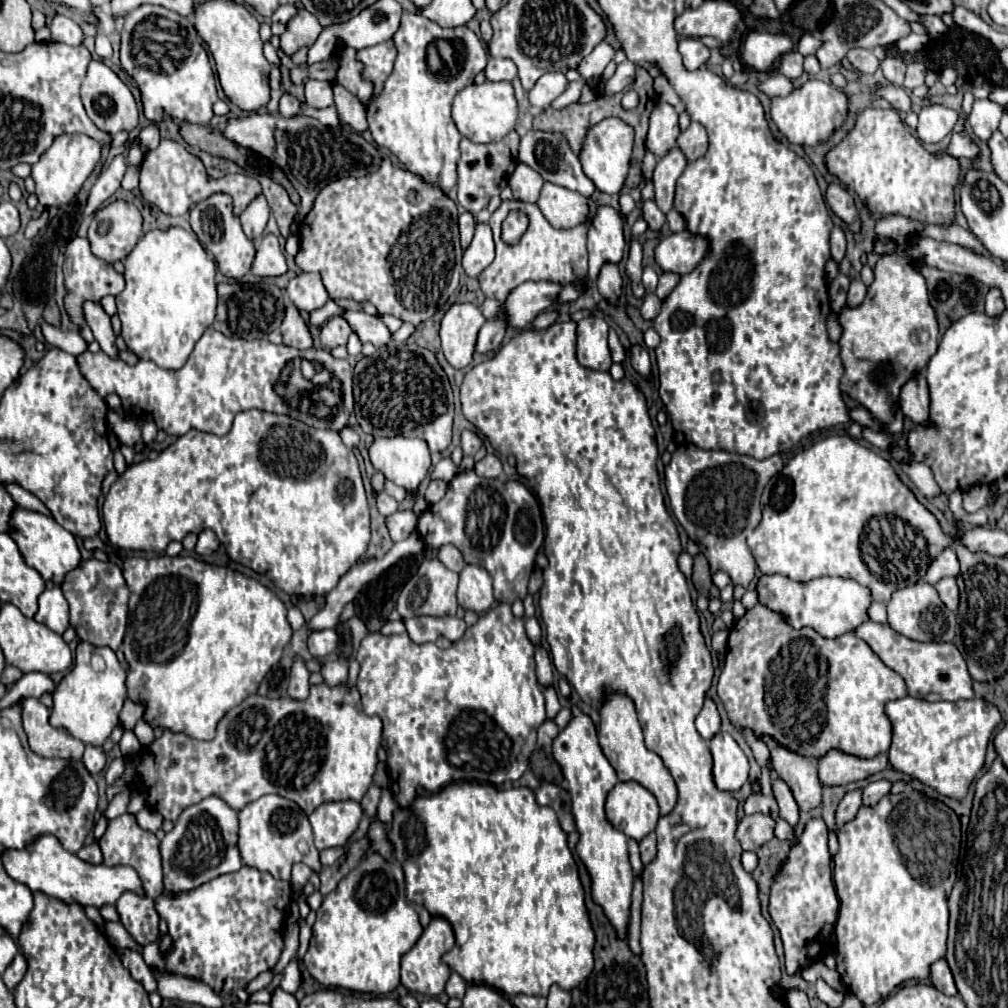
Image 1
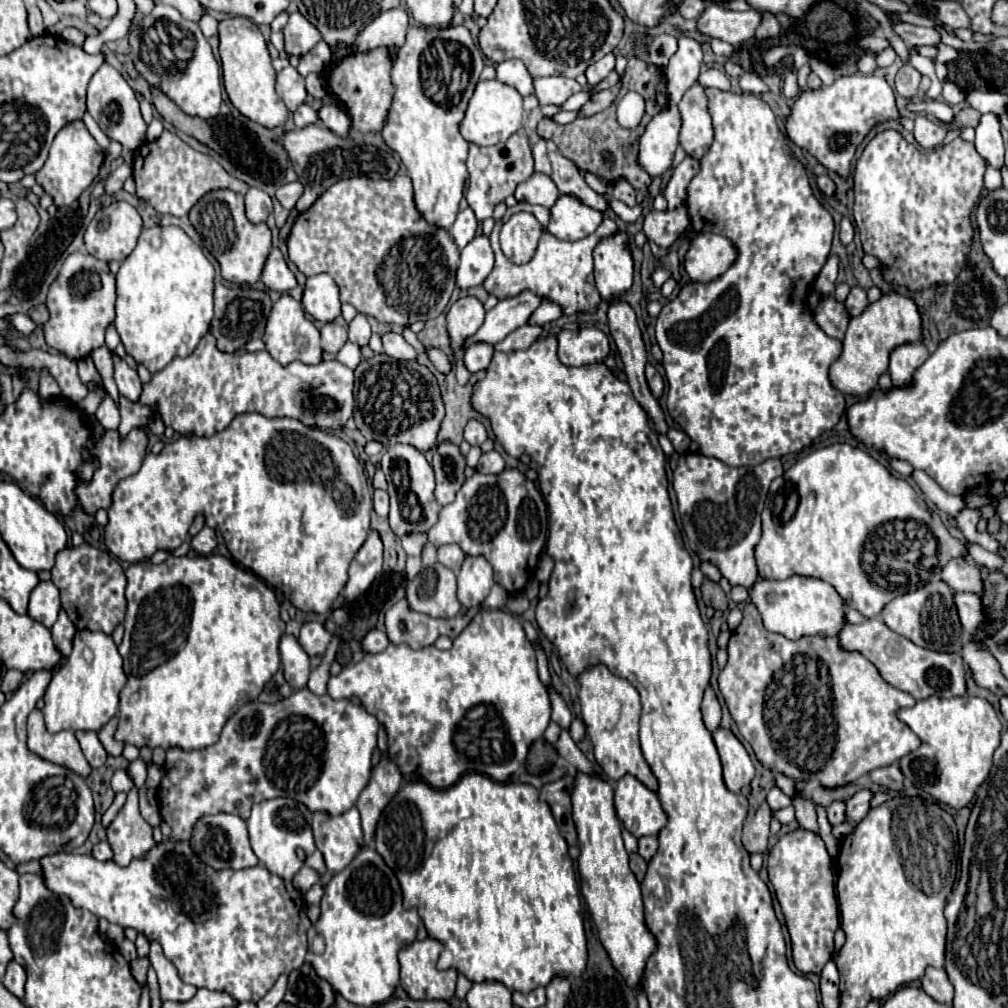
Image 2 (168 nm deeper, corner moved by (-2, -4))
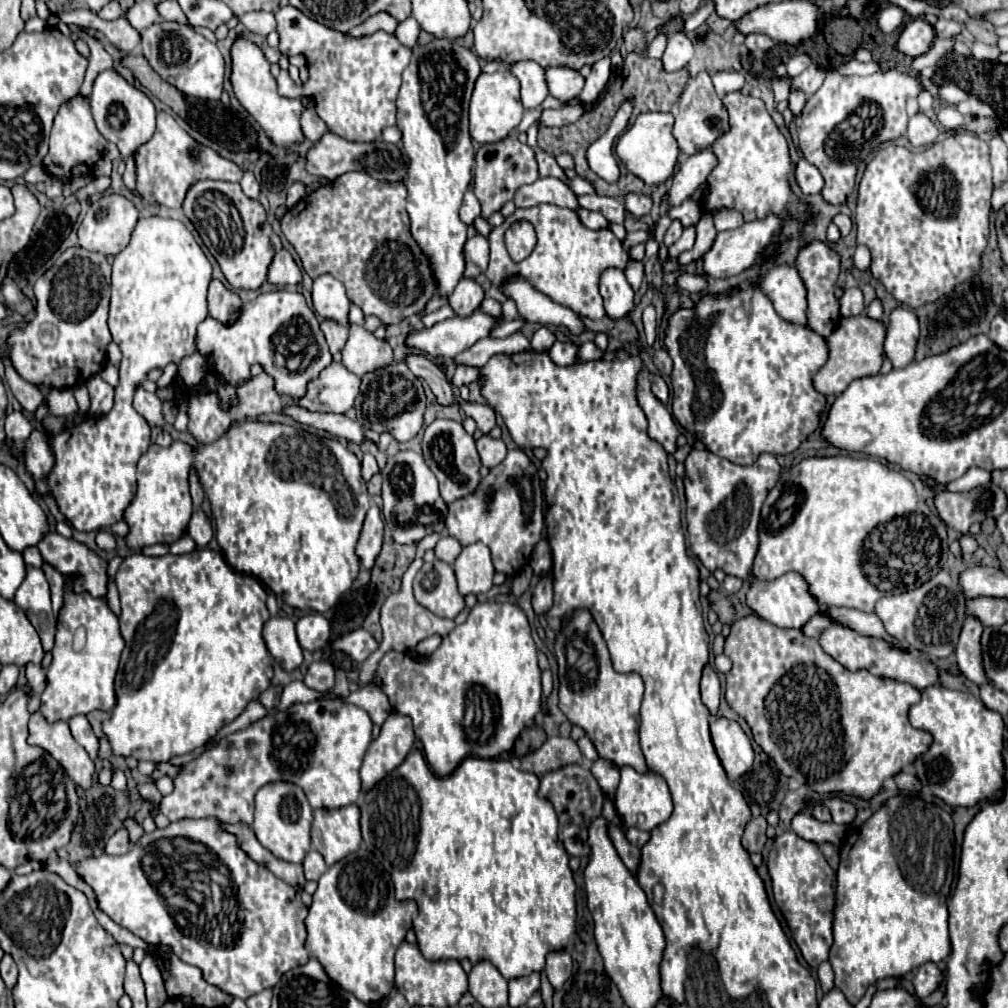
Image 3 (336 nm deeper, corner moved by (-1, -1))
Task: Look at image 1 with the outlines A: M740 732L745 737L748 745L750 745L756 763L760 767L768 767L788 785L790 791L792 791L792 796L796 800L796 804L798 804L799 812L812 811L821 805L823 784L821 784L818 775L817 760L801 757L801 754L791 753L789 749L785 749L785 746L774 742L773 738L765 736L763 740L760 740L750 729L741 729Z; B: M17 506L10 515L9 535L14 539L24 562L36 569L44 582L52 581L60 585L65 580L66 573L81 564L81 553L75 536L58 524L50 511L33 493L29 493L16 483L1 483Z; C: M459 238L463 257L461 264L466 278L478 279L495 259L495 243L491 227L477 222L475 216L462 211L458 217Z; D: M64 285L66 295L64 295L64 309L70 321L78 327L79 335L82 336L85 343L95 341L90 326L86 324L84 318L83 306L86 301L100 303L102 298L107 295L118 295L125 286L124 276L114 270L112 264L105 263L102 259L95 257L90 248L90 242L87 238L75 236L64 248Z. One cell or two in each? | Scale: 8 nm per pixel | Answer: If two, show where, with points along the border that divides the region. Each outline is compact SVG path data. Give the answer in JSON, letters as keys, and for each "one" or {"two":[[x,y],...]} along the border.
{"A":{"two":[[763,740],[769,749],[772,770]]},"B":{"two":[[17,505],[19,504],[30,510],[37,510],[50,515]]},"C":{"two":[[477,222],[471,241],[464,250]]},"D":"one"}

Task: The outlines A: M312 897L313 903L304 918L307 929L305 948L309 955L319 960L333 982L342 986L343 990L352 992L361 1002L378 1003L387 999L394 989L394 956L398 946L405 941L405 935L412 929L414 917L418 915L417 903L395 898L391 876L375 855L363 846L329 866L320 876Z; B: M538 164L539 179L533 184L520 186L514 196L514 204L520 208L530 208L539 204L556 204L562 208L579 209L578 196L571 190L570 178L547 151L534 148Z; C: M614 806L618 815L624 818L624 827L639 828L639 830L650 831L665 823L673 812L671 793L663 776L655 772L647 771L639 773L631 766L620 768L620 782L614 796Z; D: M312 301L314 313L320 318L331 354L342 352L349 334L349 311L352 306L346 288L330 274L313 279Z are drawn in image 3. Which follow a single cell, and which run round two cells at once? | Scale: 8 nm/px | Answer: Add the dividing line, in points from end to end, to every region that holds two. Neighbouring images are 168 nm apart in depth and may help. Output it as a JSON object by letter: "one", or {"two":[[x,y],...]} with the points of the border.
{"A":"one","B":{"two":[[540,177],[559,177],[568,185]]},"C":"one","D":{"two":[[321,319],[334,319],[347,329]]}}

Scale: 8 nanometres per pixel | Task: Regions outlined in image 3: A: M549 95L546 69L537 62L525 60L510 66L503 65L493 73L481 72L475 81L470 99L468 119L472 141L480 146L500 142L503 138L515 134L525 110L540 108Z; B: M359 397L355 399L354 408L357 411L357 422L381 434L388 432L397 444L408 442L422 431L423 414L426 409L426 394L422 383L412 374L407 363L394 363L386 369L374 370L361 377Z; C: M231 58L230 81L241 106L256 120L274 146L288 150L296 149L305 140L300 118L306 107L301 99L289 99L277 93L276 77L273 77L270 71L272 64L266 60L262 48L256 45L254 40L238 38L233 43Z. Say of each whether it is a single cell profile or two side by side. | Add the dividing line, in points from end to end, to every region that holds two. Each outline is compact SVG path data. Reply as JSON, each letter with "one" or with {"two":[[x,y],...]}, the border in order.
{"A":{"two":[[509,66],[508,68],[519,82],[519,96],[525,109]]},"B":"one","C":"one"}

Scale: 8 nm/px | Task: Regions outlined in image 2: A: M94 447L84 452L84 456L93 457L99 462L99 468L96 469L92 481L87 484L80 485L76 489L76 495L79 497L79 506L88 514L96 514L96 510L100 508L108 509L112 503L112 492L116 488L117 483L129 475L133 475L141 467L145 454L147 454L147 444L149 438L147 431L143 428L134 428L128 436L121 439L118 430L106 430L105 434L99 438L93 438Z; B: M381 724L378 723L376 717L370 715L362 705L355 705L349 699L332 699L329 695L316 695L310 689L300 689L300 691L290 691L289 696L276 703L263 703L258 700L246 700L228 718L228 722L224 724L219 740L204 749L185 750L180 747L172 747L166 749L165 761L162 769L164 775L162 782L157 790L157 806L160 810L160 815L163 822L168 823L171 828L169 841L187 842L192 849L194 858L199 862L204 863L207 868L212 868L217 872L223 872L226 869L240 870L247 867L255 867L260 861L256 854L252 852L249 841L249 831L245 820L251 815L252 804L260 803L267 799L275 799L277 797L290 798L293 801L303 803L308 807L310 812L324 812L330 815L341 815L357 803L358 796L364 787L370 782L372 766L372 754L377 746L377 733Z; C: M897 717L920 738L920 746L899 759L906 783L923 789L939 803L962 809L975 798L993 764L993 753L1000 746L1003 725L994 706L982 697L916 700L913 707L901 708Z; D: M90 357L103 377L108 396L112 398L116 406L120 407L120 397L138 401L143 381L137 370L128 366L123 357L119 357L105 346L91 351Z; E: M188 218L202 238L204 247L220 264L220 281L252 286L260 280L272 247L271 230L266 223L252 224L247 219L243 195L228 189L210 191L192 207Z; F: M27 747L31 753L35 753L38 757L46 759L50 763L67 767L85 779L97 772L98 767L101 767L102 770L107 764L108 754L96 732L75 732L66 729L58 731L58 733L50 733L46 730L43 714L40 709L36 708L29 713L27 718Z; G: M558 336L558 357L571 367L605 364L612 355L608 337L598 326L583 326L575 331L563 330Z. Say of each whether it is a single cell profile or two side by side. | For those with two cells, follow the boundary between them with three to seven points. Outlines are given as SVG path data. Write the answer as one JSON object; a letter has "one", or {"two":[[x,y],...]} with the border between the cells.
{"A":"one","B":{"two":[[244,820],[236,814],[224,810],[204,814],[195,821],[187,841]]},"C":"one","D":{"two":[[112,352],[113,381],[121,396]]},"E":"one","F":{"two":[[75,732],[79,747],[89,766],[94,771]]},"G":"one"}

